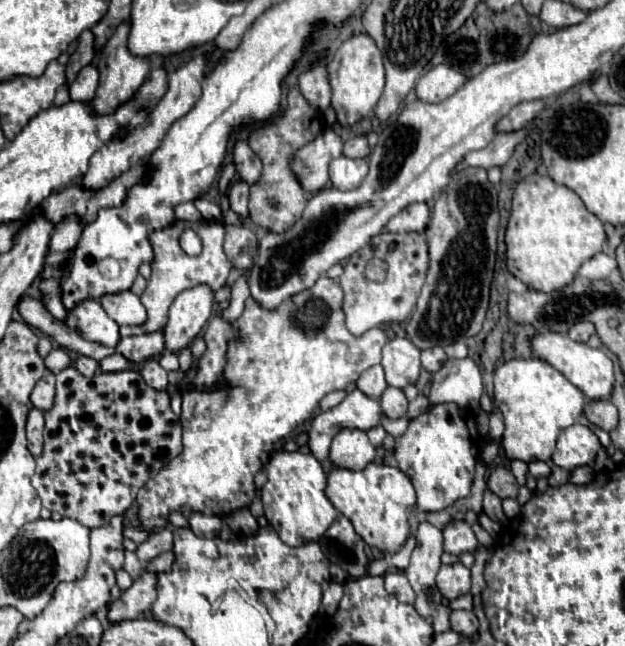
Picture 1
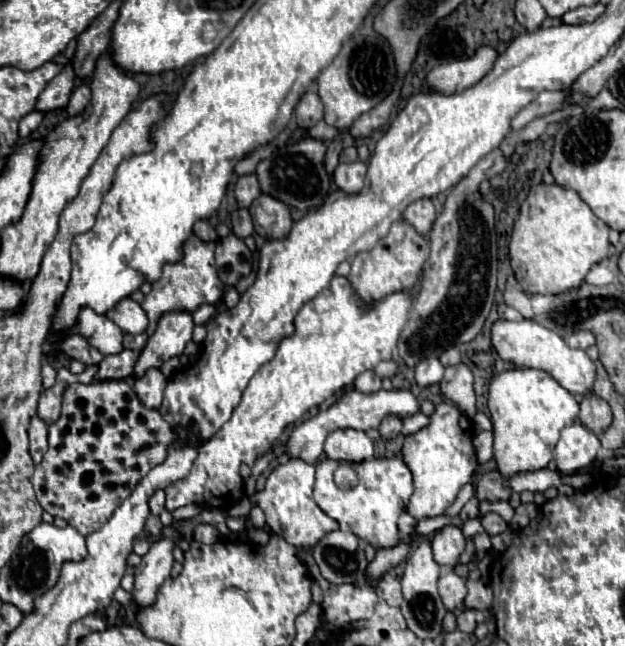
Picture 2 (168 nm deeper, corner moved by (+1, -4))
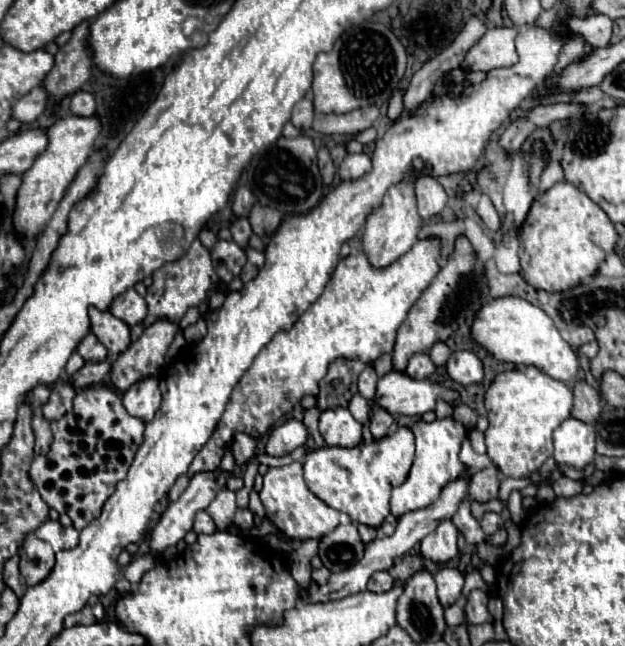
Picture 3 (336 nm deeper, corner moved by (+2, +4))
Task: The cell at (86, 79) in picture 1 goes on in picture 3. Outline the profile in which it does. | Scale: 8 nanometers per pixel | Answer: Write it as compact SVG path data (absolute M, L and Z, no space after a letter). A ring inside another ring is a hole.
M75 92L71 98L71 112L75 116L93 116L95 114L95 98L89 92Z

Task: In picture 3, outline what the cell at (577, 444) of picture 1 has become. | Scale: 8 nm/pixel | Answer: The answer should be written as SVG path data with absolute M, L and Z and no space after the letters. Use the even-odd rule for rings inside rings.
M567 418L553 432L557 464L567 464L573 468L585 468L593 462L595 454L595 428L577 420Z

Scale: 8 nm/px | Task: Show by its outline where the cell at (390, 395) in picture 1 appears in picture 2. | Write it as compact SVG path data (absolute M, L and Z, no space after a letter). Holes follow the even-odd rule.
M394 416L384 418L382 424L380 424L380 428L378 428L378 432L380 432L380 436L382 436L384 440L396 438L396 436L400 434L400 430L402 430L402 420L400 420L400 418L394 418Z

